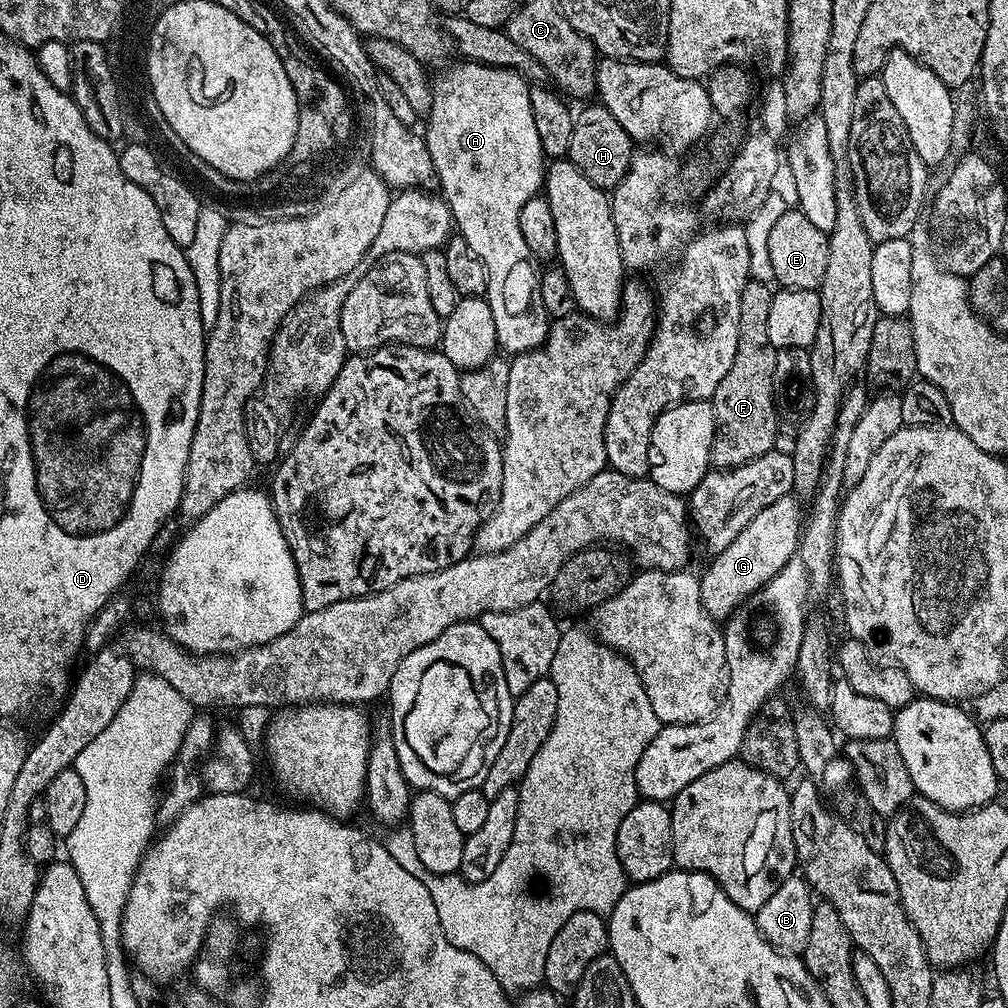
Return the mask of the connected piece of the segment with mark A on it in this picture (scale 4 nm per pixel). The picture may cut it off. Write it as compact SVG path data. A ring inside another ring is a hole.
M473 60L459 63L450 65L437 80L435 77L431 81L432 105L426 113L428 129L422 132L424 144L434 162L442 199L452 211L455 231L466 238L488 275L486 299L494 314L497 345L508 354L533 352L548 336L550 319L540 293L541 273L536 270L537 261L532 259L526 238L522 238L520 225L526 202L541 195L546 171L542 142L538 142L538 130L534 127L534 110L530 110L532 88L529 81L509 68L490 68Z

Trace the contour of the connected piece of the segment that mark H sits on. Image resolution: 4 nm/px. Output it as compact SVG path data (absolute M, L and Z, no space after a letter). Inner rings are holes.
M599 102L592 103L584 106L589 108L575 113L567 159L571 160L574 166L578 166L578 170L582 170L582 174L586 174L586 178L590 178L594 186L611 190L620 185L628 173L634 155L634 141L630 134L626 134L626 130L622 130L618 118L614 118L610 110L606 110Z

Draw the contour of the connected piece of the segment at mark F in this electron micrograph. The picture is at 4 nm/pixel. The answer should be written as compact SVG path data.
M756 278L749 279L742 292L742 310L738 314L738 350L734 354L734 362L730 370L726 370L726 378L718 382L718 390L712 395L712 409L716 419L716 441L712 447L712 468L723 470L737 468L754 458L764 456L776 446L778 417L774 402L774 362L777 348L770 342L770 302L773 289L767 288Z

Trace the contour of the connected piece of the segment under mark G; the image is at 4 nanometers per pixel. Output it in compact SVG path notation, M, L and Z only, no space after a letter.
M789 494L778 498L778 502L770 502L762 514L755 516L744 527L742 534L726 546L726 550L715 553L711 557L705 572L699 573L702 606L712 615L713 620L724 622L732 613L760 589L767 580L774 578L800 545L802 531L801 501L795 495Z

